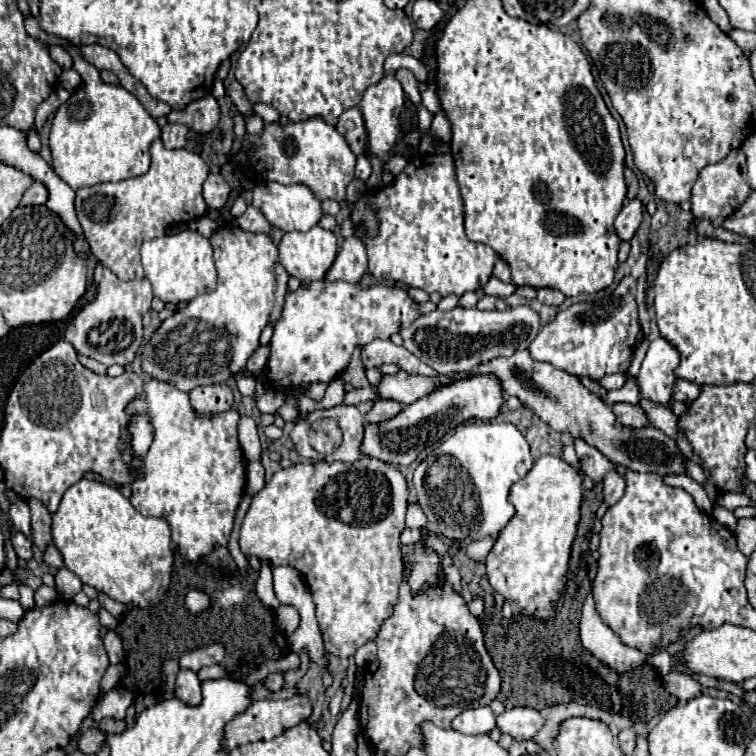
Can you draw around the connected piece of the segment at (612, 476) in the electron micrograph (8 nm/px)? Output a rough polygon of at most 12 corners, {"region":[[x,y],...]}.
{"region":[[618,472],[604,476],[602,494],[608,506],[614,506],[626,482]]}

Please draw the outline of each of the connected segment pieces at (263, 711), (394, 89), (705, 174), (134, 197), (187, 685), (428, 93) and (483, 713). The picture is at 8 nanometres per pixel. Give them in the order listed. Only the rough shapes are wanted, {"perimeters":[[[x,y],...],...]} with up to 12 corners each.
{"perimeters":[[[306,696],[258,700],[224,726],[222,748],[272,740],[312,712]],[[394,74],[360,100],[366,156],[384,156],[400,134],[404,90]],[[746,156],[706,166],[692,188],[692,214],[728,218],[752,188]],[[154,140],[146,174],[76,190],[94,256],[144,278],[140,246],[208,210],[210,170]],[[180,670],[176,698],[188,706],[202,702],[196,672]],[[434,84],[422,92],[422,104],[430,114],[440,112]],[[490,706],[468,708],[452,720],[464,734],[488,734],[496,724]]]}

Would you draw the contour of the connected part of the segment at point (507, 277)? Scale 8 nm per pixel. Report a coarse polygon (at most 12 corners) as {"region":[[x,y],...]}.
{"region":[[499,259],[492,272],[503,282],[511,282],[508,264]]}

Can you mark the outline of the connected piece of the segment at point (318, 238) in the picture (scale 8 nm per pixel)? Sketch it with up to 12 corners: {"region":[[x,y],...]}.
{"region":[[330,230],[286,232],[278,262],[302,282],[322,280],[336,260]]}

